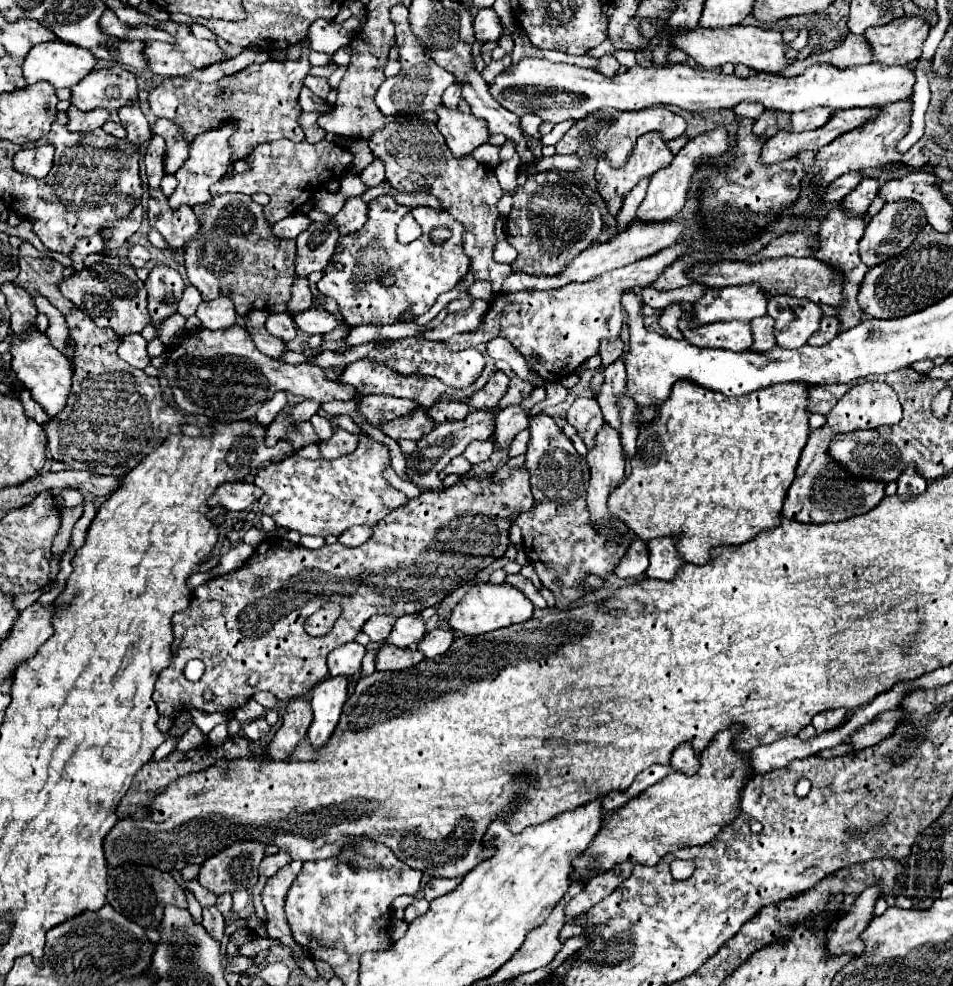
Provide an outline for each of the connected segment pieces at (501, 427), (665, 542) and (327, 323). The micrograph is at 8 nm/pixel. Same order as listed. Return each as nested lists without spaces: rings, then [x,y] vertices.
[[[509,406],[497,414],[497,428],[495,428],[495,444],[509,446],[511,440],[529,426],[527,412],[521,406]]]
[[[653,538],[647,542],[649,550],[649,568],[645,574],[657,580],[673,580],[677,568],[685,562],[677,556],[675,540],[673,538]]]
[[[311,308],[303,314],[297,314],[297,316],[293,316],[293,322],[299,330],[303,330],[307,334],[327,334],[341,324],[333,314],[329,314],[321,308]]]

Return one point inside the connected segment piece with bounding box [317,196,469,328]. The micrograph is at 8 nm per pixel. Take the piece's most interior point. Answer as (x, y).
(424, 270)

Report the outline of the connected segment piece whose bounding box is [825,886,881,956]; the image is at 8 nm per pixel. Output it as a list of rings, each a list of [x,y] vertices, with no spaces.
[[[879,886],[867,888],[851,908],[847,916],[841,918],[841,922],[835,924],[833,932],[829,934],[829,942],[825,948],[829,954],[853,954],[861,956],[865,950],[865,944],[861,942],[861,932],[867,928],[867,924],[873,918],[873,906],[879,898]]]

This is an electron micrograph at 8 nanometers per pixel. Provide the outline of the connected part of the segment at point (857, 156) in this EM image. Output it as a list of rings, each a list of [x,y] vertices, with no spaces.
[[[901,100],[901,102],[895,102],[895,104],[881,106],[879,116],[875,120],[871,120],[867,126],[851,130],[851,132],[843,134],[841,138],[835,138],[829,146],[823,146],[821,150],[817,150],[815,164],[811,168],[807,168],[805,176],[801,178],[801,194],[791,208],[791,214],[799,220],[821,218],[823,216],[823,210],[821,210],[823,194],[835,178],[839,178],[841,174],[847,174],[851,170],[863,170],[863,168],[885,166],[885,164],[891,164],[891,162],[901,162],[903,154],[897,154],[895,146],[909,132],[911,104],[913,104],[911,100]]]

